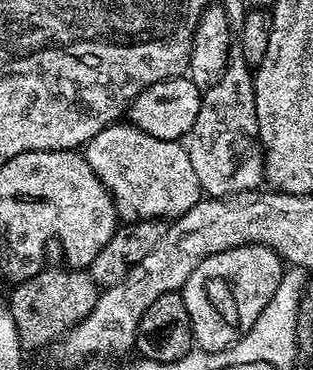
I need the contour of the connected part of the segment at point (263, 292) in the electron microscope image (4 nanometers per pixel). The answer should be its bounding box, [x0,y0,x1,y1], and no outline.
[179,243,283,352]

